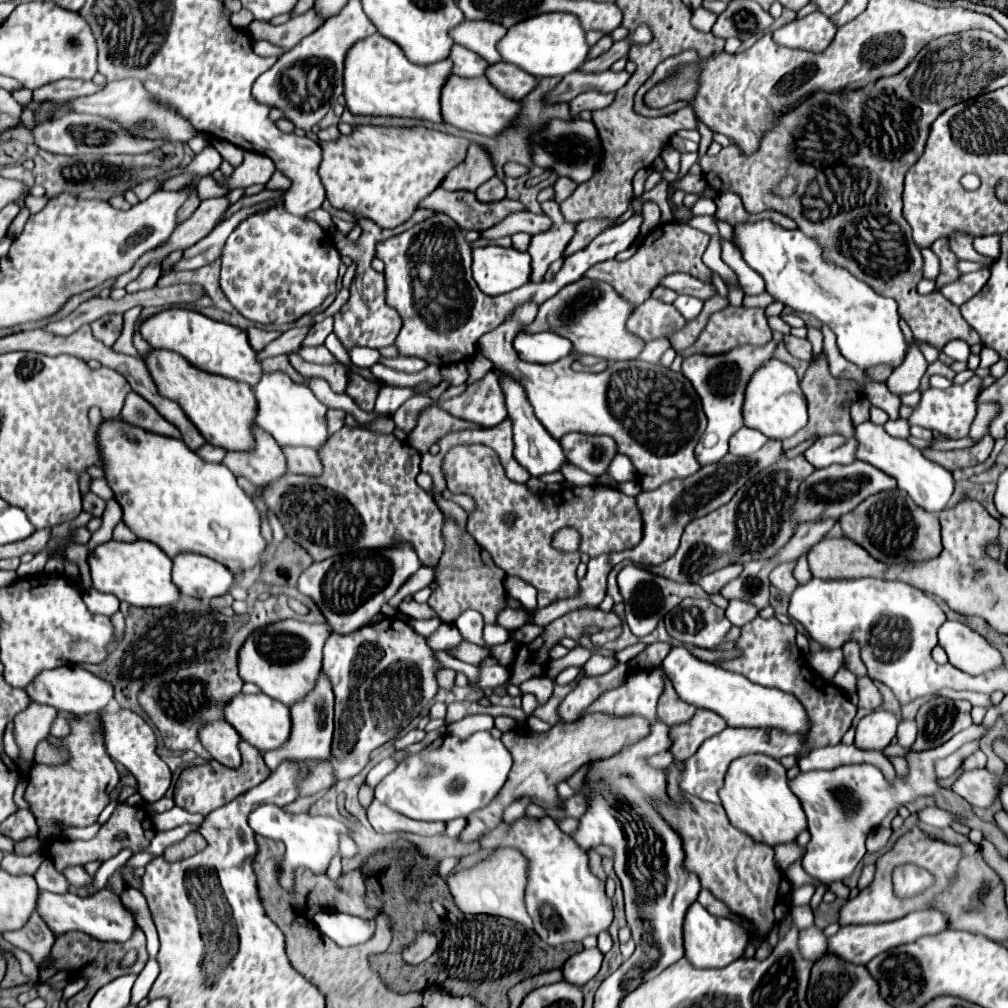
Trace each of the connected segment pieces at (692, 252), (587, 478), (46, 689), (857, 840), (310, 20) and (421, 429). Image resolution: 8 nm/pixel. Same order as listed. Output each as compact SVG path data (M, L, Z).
M676 221L670 223L662 223L658 227L660 231L656 231L656 235L648 235L646 243L642 243L636 251L636 255L632 255L628 261L602 261L600 265L594 265L586 277L592 279L600 279L600 281L608 281L622 297L628 297L630 301L634 301L634 305L644 303L652 289L660 283L662 277L666 277L668 273L690 273L702 281L712 281L712 269L708 269L702 261L702 255L706 251L708 245L708 237L706 233L702 233L700 229L694 229L690 225L678 225Z
M576 467L568 469L568 473L562 473L562 475L566 477L566 481L570 481L574 485L594 485L596 483L596 479L592 475L588 475L588 473L584 473L582 469L576 469Z
M68 665L68 667L56 667L50 671L40 673L32 685L26 687L28 695L44 705L52 705L60 711L68 711L74 715L86 715L86 713L98 713L104 711L114 701L114 685L90 671L86 671L80 665Z
M972 725L970 729L962 731L952 741L928 749L928 751L908 751L906 761L910 765L910 777L896 775L894 781L888 781L882 771L872 763L856 763L856 765L842 765L832 771L808 771L800 773L796 779L790 781L792 793L802 799L802 809L806 813L807 829L811 835L810 843L806 845L806 855L802 859L802 867L811 877L820 879L822 883L842 881L852 875L858 861L866 853L866 837L868 833L884 821L884 817L900 809L902 805L908 805L920 797L936 795L940 791L934 763L940 757L948 757L952 751L956 751L960 745L968 741L980 741L992 731L992 727L984 725Z
M310 9L308 13L292 17L288 23L278 25L278 27L264 21L252 21L248 29L254 39L266 39L284 49L292 49L300 39L314 33L322 23L324 23L324 17L320 17L316 9Z
M428 405L418 415L416 427L408 433L408 439L406 441L416 451L426 453L430 449L430 445L434 441L438 441L444 433L454 431L454 429L468 429L468 427L472 429L472 427L478 427L478 425L468 425L468 421L460 421L460 419L452 417L450 413L446 413L438 405Z

